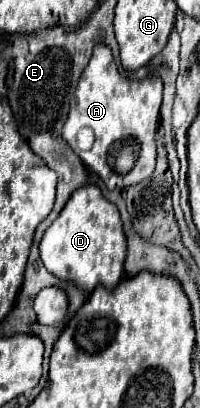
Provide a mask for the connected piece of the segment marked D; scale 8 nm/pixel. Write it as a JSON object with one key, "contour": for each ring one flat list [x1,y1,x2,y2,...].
{"contour":[[87,184,77,188,77,192,73,192,73,196,67,200,57,220,47,228,39,250,43,264,51,274,73,282,85,292,93,292,97,284,115,288,115,284,121,282,125,244,127,242,117,206,109,202,97,186]]}

